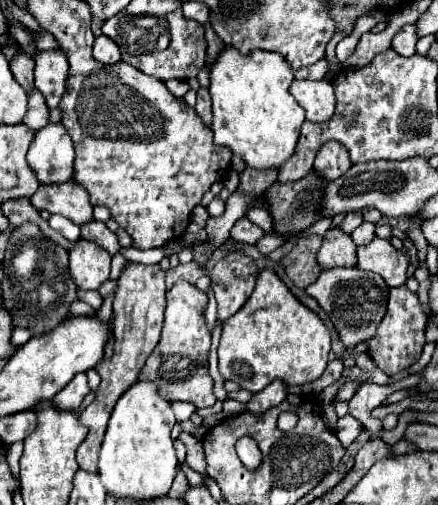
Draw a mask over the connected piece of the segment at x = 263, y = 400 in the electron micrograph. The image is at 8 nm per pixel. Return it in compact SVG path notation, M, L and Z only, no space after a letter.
M272 382L270 386L266 386L266 390L254 394L254 398L246 404L246 410L254 412L254 414L264 412L272 406L278 406L282 400L286 400L286 394L288 392L286 392L284 382Z

